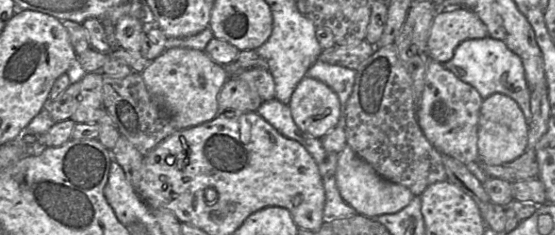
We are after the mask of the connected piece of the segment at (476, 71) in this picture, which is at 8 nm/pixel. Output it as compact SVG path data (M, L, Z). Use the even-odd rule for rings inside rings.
M490 36L465 40L456 47L453 57L443 65L459 79L473 86L482 99L494 93L512 98L522 110L526 122L531 122L530 89L522 61L503 41Z

